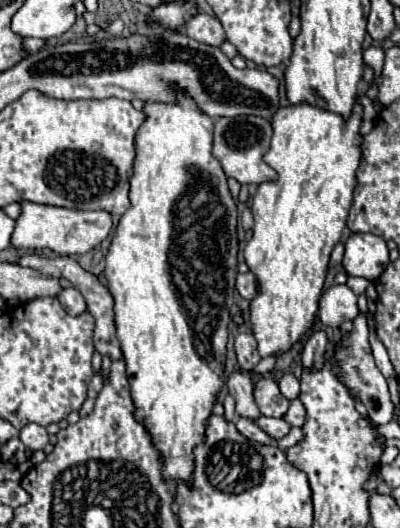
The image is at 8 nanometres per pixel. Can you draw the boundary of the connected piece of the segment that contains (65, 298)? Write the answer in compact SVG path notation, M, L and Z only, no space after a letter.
M64 288L58 300L72 316L80 316L82 312L86 312L86 300L82 300L82 294L76 288Z

